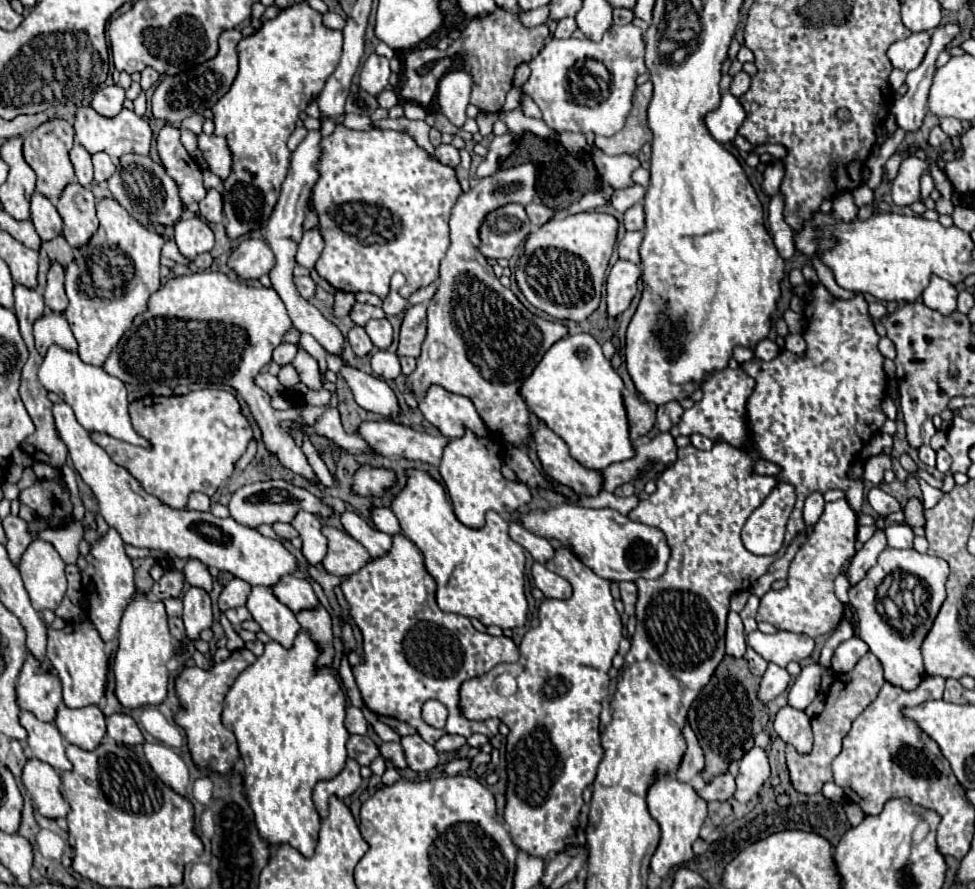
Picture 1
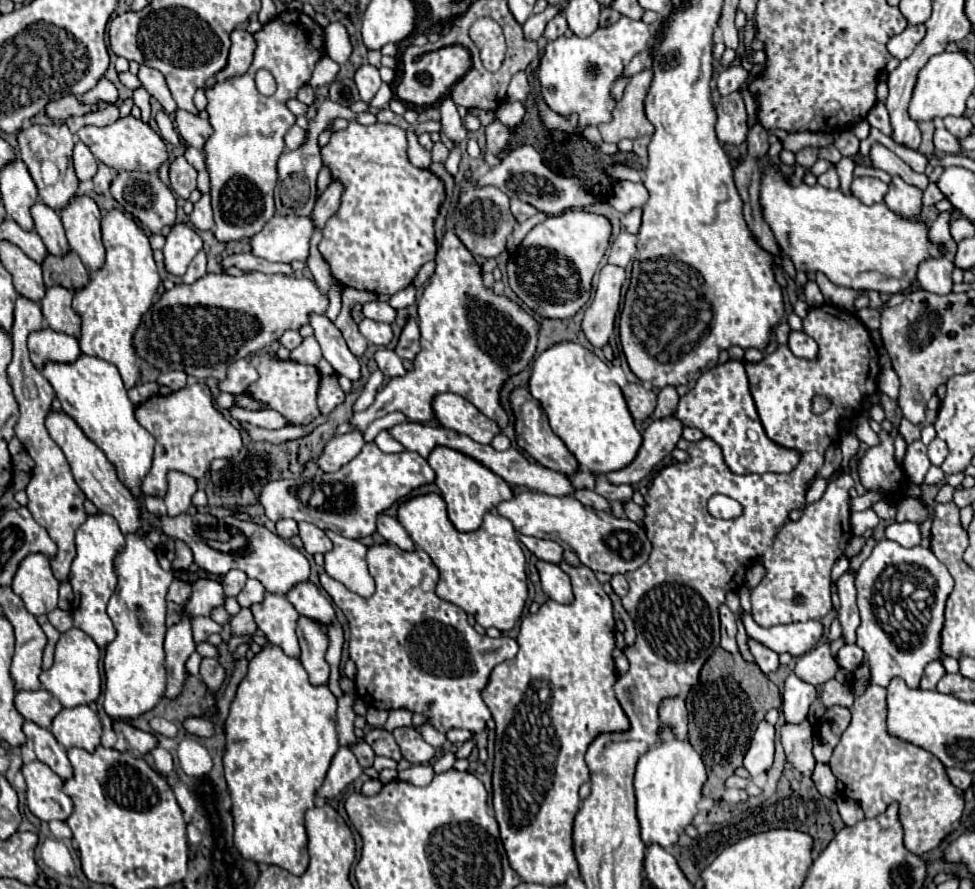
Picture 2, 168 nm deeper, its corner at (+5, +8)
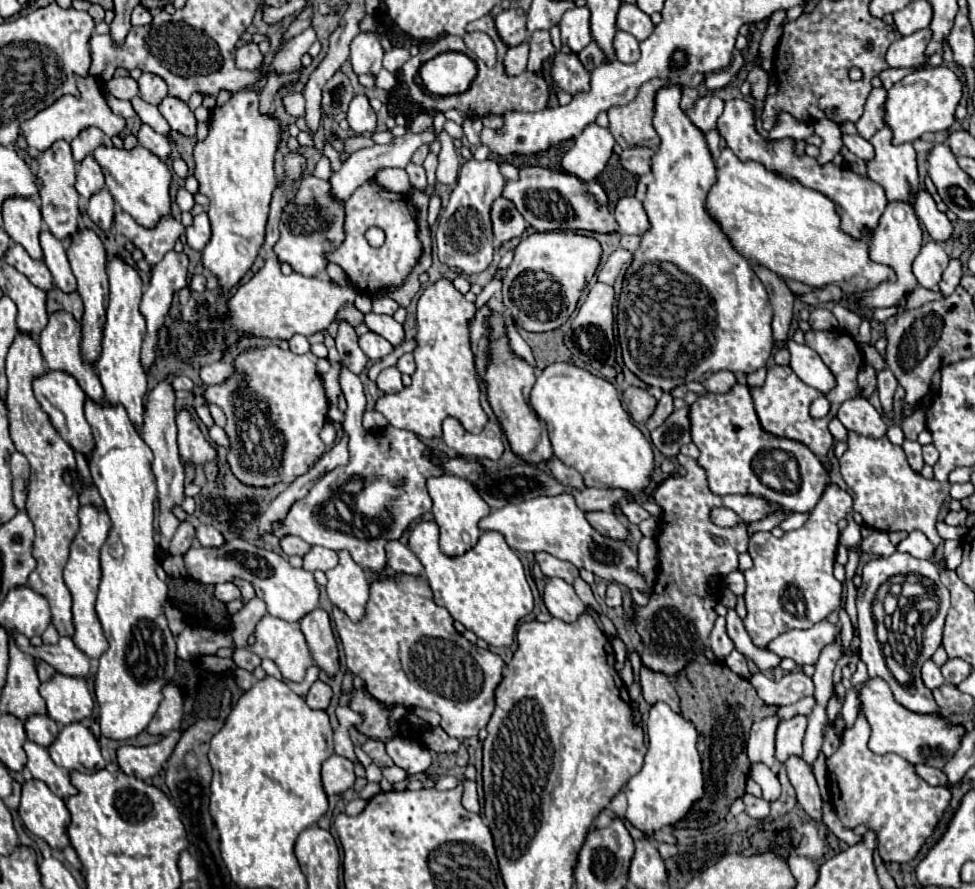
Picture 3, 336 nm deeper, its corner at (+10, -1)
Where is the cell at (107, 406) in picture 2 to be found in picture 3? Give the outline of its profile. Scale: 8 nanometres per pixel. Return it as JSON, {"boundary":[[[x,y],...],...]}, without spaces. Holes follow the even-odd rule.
{"boundary":[[[87,397],[85,417],[95,439],[95,447],[87,455],[87,465],[113,523],[107,543],[101,549],[103,579],[97,597],[97,615],[109,649],[99,657],[95,697],[101,713],[101,733],[109,739],[125,741],[139,735],[149,725],[163,699],[161,687],[173,679],[177,661],[175,637],[163,613],[167,585],[159,581],[155,573],[153,503],[157,489],[151,471],[153,453],[137,435],[125,407]]]}

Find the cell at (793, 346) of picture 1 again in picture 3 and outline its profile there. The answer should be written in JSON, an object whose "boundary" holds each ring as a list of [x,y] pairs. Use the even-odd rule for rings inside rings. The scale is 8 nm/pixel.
{"boundary":[[[789,339],[787,349],[791,353],[789,365],[803,383],[807,383],[823,393],[827,393],[829,389],[835,387],[835,377],[831,375],[827,365],[821,361],[821,357],[811,347],[797,345],[793,339]]]}

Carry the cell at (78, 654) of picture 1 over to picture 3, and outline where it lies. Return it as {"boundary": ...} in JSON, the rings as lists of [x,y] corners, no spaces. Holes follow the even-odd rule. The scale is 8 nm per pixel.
{"boundary":[[[53,673],[53,677],[39,687],[39,693],[47,703],[49,717],[61,725],[83,721],[93,711],[93,697],[85,679]]]}

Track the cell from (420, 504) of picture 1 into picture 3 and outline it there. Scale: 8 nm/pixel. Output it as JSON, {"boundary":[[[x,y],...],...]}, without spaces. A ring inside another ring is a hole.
{"boundary":[[[419,521],[409,531],[409,549],[423,563],[425,579],[433,589],[435,603],[445,607],[455,621],[461,621],[479,639],[495,647],[509,647],[515,641],[519,619],[533,611],[533,595],[525,569],[497,531],[483,531],[479,543],[463,555],[447,557],[439,549],[439,527],[435,521]]]}

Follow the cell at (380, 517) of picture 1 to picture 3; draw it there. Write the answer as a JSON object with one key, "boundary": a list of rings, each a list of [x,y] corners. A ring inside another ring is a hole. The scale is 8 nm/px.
{"boundary":[[[395,539],[389,541],[385,545],[385,551],[387,551],[387,563],[389,563],[389,567],[393,571],[397,571],[397,573],[409,573],[409,575],[421,575],[423,573],[421,561],[401,541],[395,541]]]}

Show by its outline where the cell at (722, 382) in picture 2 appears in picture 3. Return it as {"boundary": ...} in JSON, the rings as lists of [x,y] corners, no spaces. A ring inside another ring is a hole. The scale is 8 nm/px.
{"boundary":[[[735,383],[727,393],[703,393],[697,397],[695,403],[689,405],[689,421],[691,421],[691,441],[699,447],[699,465],[707,471],[709,487],[717,495],[729,493],[753,493],[761,495],[769,501],[775,501],[785,511],[811,511],[815,503],[821,499],[825,483],[829,475],[815,457],[809,447],[799,441],[773,437],[763,431],[753,399],[749,395],[747,385]],[[773,457],[775,459],[775,473],[783,483],[783,491],[775,491],[761,483],[755,473],[755,461]]]}

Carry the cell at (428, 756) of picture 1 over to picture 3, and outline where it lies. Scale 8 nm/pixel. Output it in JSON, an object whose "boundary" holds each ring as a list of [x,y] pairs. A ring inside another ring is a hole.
{"boundary":[[[397,737],[387,741],[387,753],[395,761],[395,765],[405,769],[407,773],[423,773],[431,765],[431,755],[425,747],[403,743]]]}

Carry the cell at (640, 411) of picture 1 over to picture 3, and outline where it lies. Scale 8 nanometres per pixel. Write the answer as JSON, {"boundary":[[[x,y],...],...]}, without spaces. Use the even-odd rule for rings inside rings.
{"boundary":[[[639,387],[625,389],[621,395],[621,401],[623,401],[627,413],[633,417],[635,423],[647,423],[647,419],[653,415],[655,405],[657,405],[655,397],[649,395],[645,389],[639,389]]]}

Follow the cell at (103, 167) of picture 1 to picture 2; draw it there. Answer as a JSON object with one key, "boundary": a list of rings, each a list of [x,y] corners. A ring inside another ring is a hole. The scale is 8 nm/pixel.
{"boundary":[[[98,166],[98,174],[94,176],[94,192],[96,194],[106,194],[108,192],[108,188],[110,188],[110,184],[112,184],[112,180],[114,180],[114,170],[110,170],[108,166]]]}

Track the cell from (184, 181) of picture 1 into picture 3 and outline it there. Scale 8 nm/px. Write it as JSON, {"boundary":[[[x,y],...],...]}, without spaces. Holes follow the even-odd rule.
{"boundary":[[[179,187],[177,189],[177,205],[179,205],[179,209],[181,211],[191,211],[191,207],[195,205],[195,201],[193,201],[193,195],[185,189],[185,187]]]}

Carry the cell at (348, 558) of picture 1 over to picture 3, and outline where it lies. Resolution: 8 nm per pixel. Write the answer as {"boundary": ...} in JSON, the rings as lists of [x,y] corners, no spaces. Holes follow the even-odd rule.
{"boundary":[[[339,551],[337,567],[327,571],[327,595],[333,605],[345,611],[353,621],[365,615],[365,605],[369,599],[369,581],[365,571],[353,563],[347,551]]]}

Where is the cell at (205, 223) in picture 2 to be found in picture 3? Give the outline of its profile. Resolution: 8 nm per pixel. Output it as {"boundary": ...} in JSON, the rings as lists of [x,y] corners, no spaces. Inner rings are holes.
{"boundary":[[[201,213],[201,215],[193,217],[193,223],[185,229],[185,235],[187,235],[189,247],[201,251],[207,245],[207,241],[211,239],[211,229],[209,229],[207,213]]]}

